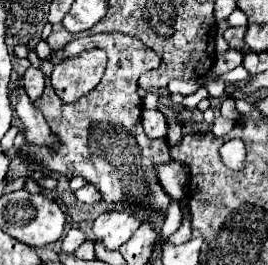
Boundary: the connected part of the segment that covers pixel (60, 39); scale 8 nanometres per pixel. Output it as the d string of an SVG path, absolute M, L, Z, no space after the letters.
M57 23L57 25L53 27L53 31L51 31L51 35L49 35L47 43L49 43L49 47L51 47L53 51L59 51L59 43L69 43L71 39L75 39L75 35L67 33L67 31L63 29L63 25L61 25L61 23Z

